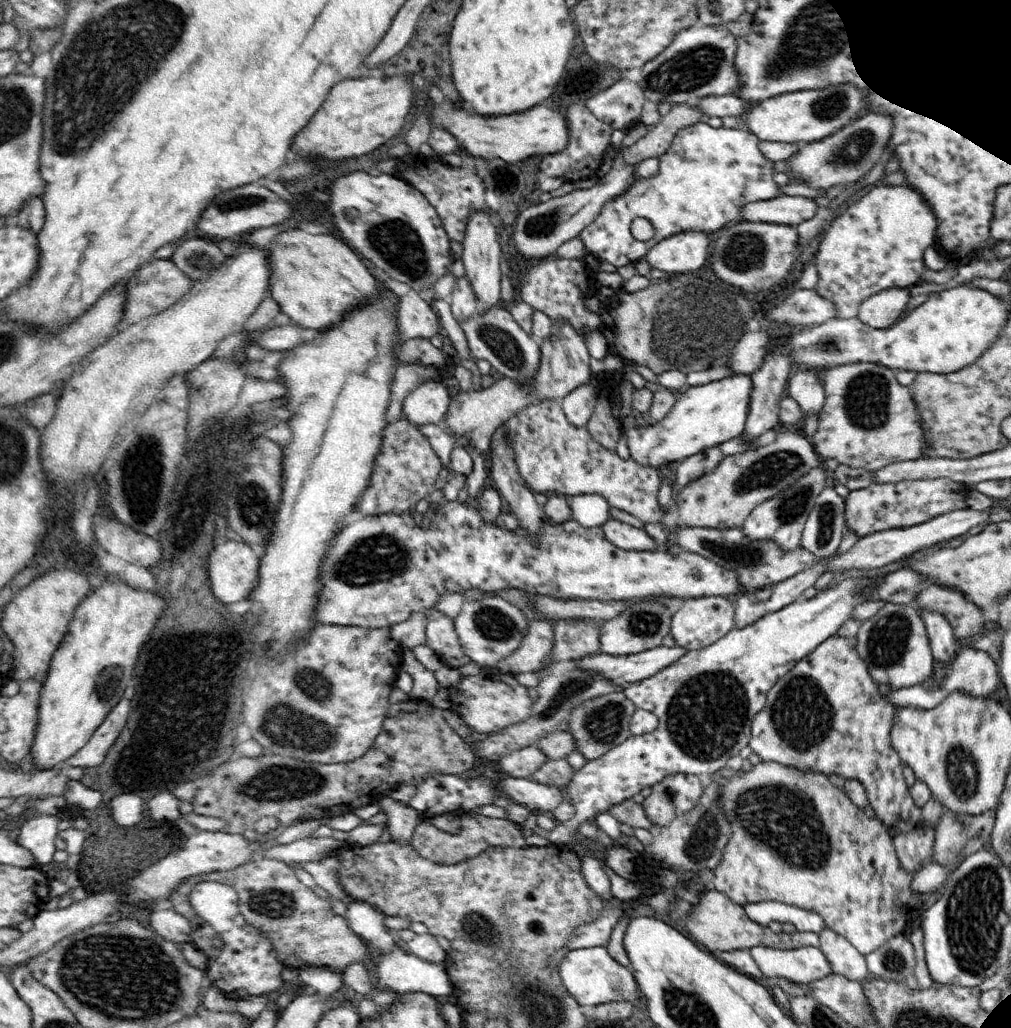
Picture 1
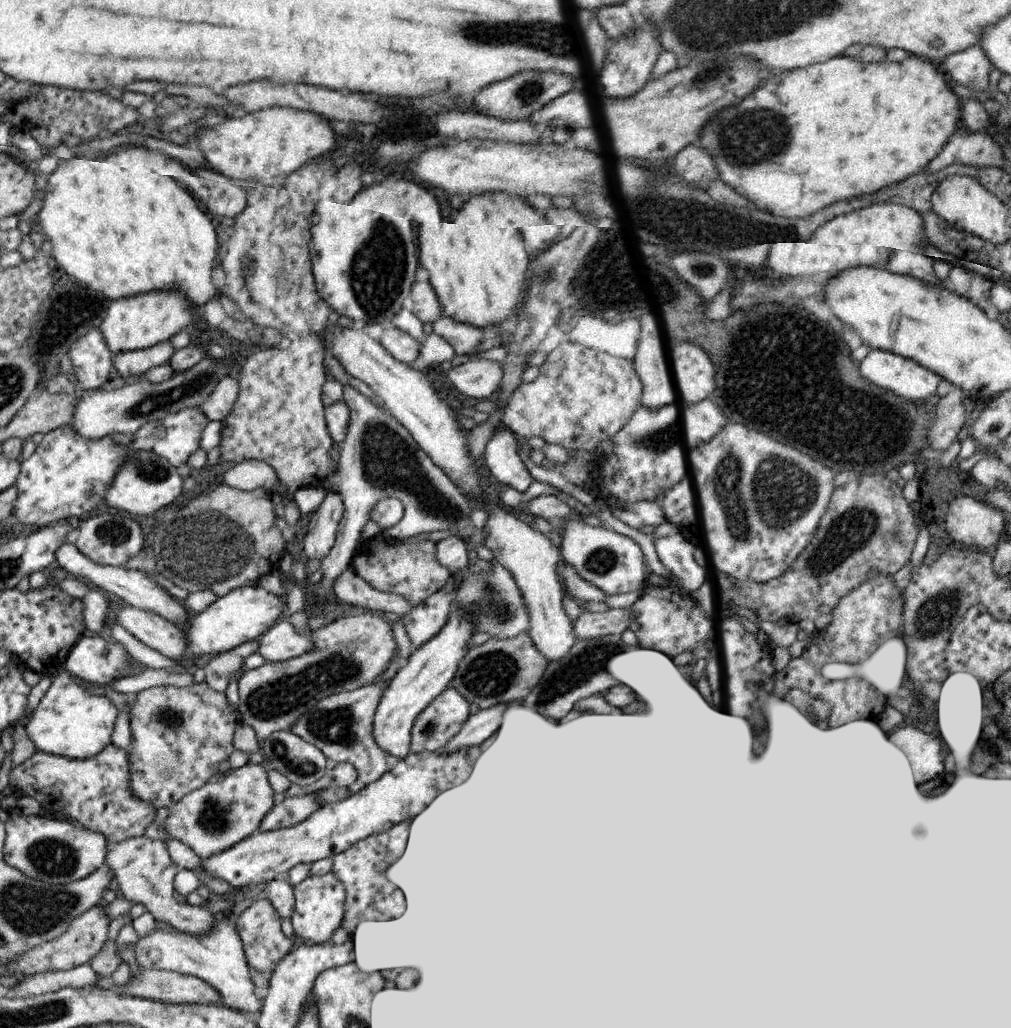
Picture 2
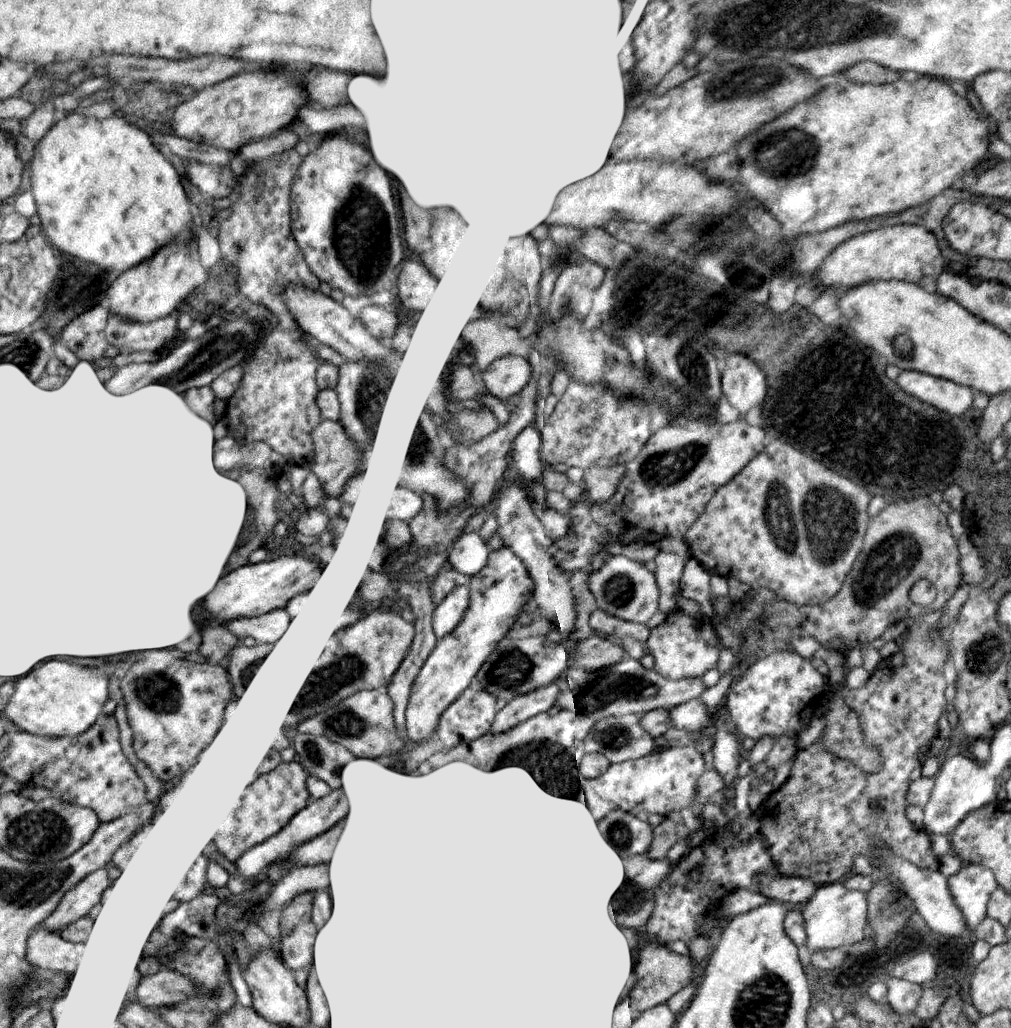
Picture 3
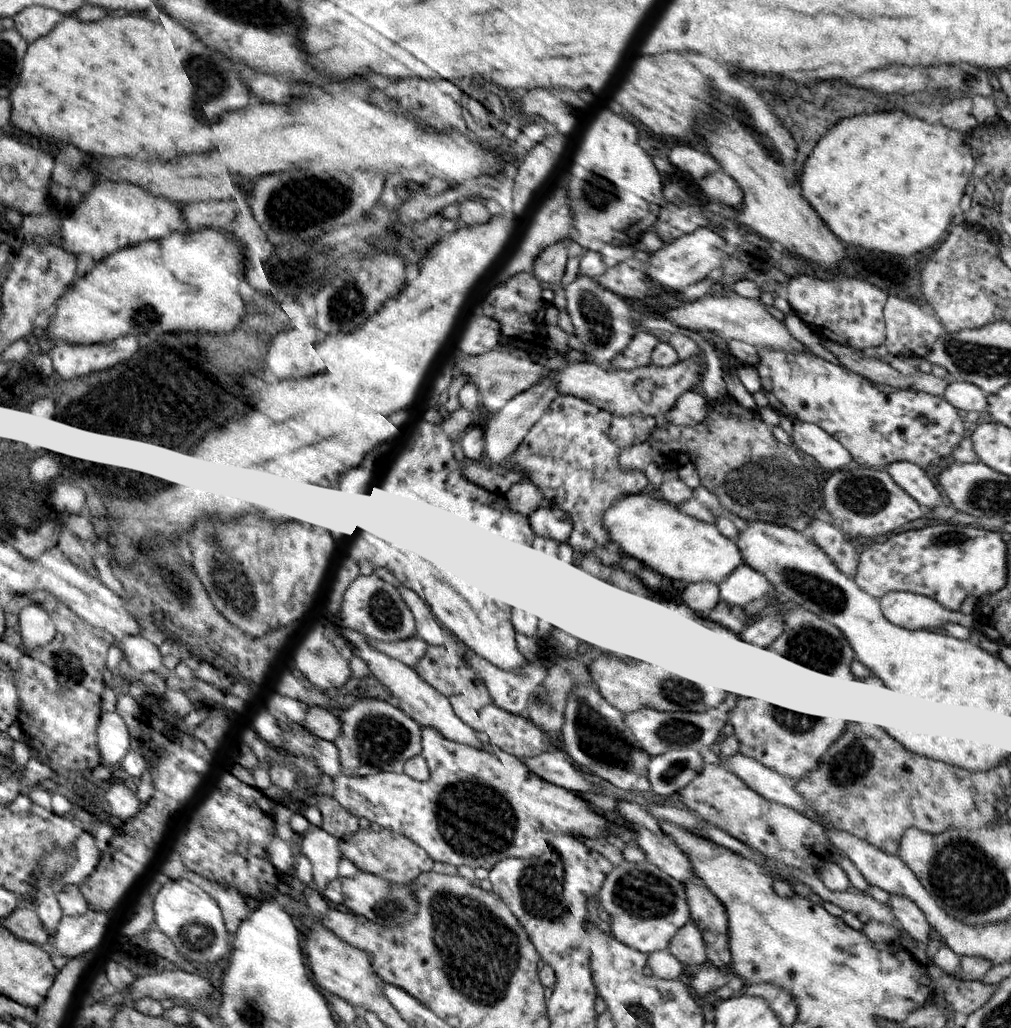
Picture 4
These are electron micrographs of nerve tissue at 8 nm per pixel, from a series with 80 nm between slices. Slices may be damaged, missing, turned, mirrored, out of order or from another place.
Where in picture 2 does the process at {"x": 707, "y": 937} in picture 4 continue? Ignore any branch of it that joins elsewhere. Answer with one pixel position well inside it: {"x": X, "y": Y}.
{"x": 260, "y": 927}

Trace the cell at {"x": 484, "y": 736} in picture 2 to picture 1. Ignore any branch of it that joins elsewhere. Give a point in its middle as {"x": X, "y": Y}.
{"x": 624, "y": 671}

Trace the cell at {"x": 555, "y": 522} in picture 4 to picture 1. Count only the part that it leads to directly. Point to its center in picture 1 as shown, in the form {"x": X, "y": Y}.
{"x": 594, "y": 511}

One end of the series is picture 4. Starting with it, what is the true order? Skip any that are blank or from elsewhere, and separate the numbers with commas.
4, 1, 3, 2

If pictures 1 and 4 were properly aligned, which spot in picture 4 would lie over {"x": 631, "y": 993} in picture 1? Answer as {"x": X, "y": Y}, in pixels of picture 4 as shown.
{"x": 207, "y": 952}

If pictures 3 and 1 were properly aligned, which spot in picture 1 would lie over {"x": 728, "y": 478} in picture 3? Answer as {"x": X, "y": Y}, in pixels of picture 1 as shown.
{"x": 324, "y": 620}

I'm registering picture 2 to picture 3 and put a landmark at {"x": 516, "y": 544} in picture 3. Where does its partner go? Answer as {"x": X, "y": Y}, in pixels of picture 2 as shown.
{"x": 497, "y": 547}

